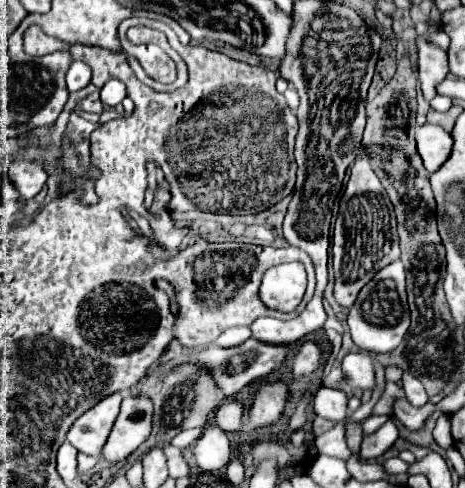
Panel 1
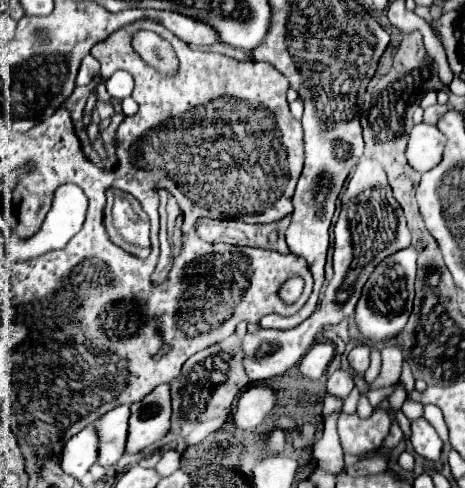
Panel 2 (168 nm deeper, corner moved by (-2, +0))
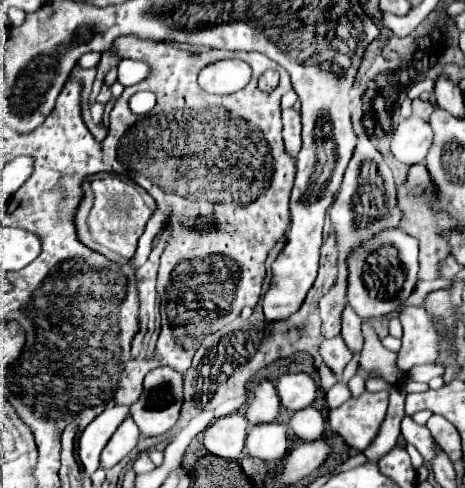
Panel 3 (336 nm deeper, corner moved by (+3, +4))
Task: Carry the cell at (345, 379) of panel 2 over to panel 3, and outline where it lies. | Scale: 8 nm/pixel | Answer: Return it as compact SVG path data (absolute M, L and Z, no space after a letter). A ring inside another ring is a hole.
M335 336L335 338L325 338L321 348L319 348L321 356L323 356L323 362L331 368L331 372L335 376L341 376L347 362L351 360L351 352L349 348L343 344L343 338L341 336Z

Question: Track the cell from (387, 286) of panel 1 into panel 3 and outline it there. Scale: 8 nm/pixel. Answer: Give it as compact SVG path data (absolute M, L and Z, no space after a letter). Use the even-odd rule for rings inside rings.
M387 230L375 236L371 244L365 244L351 256L349 260L349 288L347 298L351 308L363 318L379 318L387 316L393 310L397 310L413 292L417 284L417 272L419 272L419 242L401 232L401 230Z

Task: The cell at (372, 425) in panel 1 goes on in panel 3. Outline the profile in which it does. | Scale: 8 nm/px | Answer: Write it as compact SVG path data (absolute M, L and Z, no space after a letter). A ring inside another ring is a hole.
M357 372L357 374L349 380L347 386L349 386L349 390L351 390L351 396L353 396L353 398L359 398L359 396L365 392L365 378Z

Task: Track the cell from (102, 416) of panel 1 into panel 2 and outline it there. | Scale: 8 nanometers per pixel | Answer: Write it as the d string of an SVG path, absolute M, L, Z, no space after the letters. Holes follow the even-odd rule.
M118 406L94 422L100 436L100 454L98 454L100 466L110 468L122 458L128 438L128 416L130 408Z

